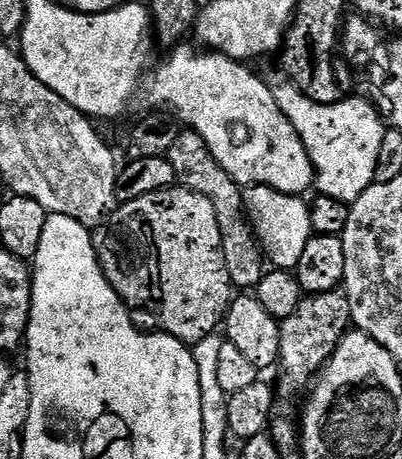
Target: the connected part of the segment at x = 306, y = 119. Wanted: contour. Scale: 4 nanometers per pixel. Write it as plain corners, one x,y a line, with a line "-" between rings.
285,85
273,87
276,104
280,104
280,112
288,116
289,129
298,133
297,141
304,144
310,163
314,165
317,193
354,203
375,183
376,160
380,156
380,140
384,133
383,119
374,105
361,96
343,97
325,106
304,96
297,86

